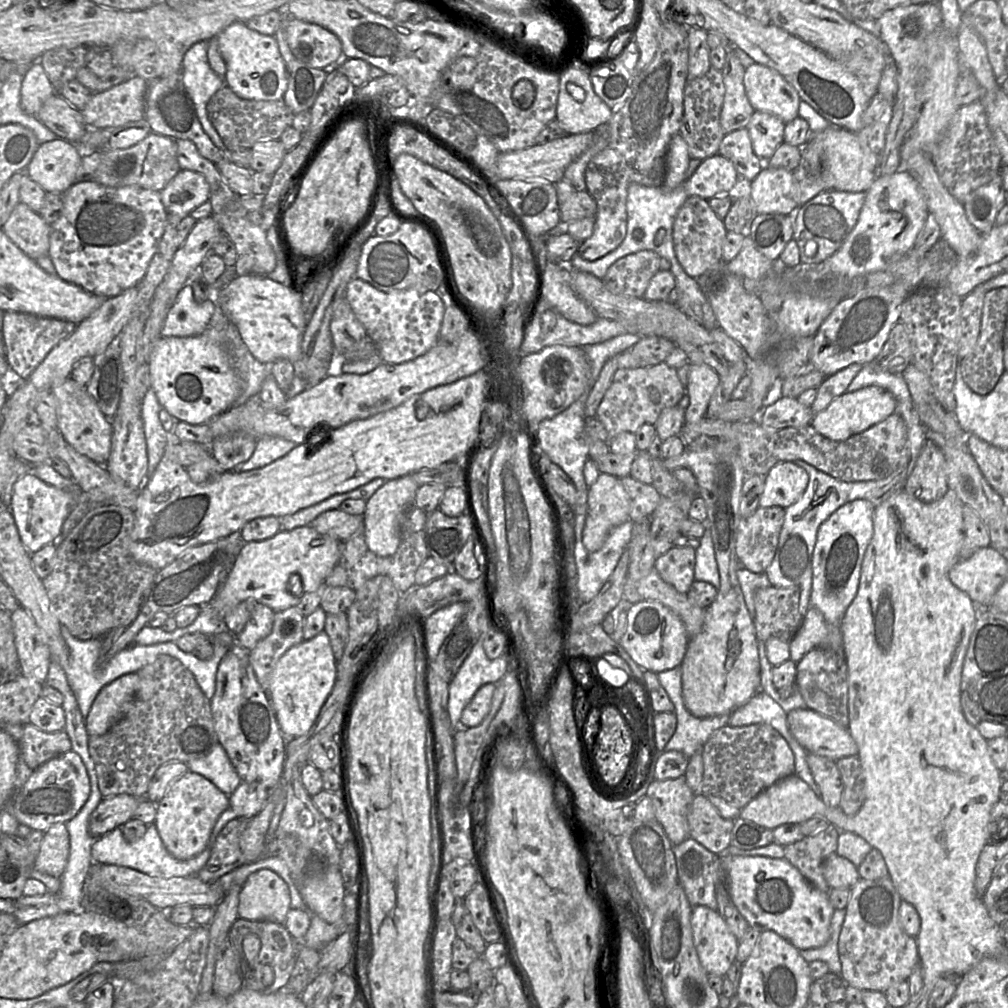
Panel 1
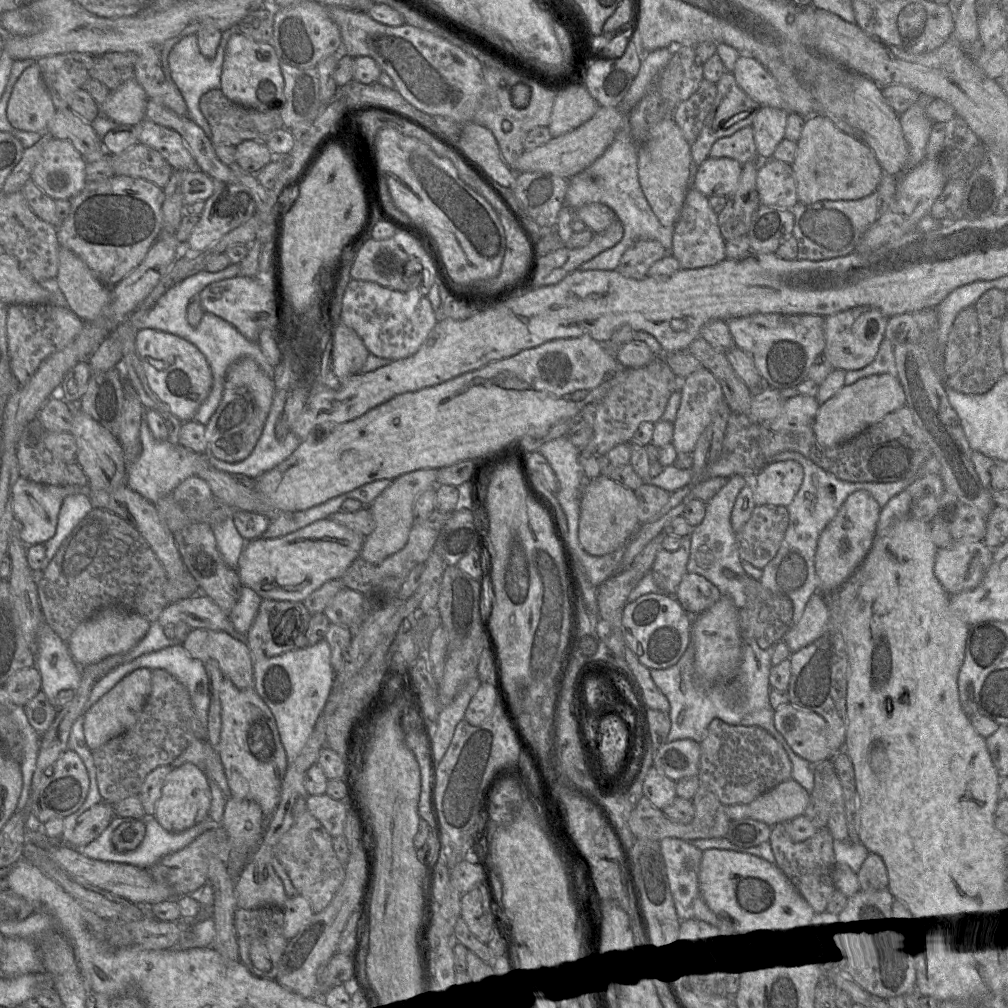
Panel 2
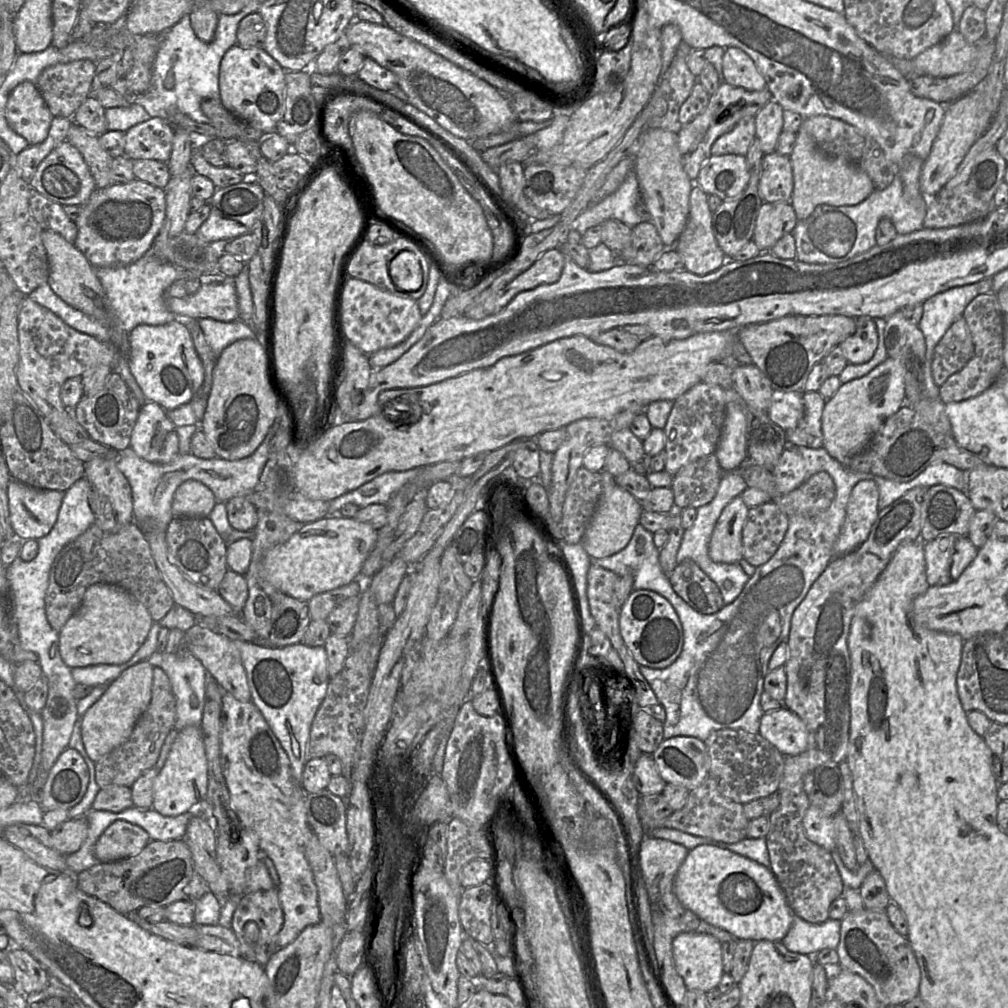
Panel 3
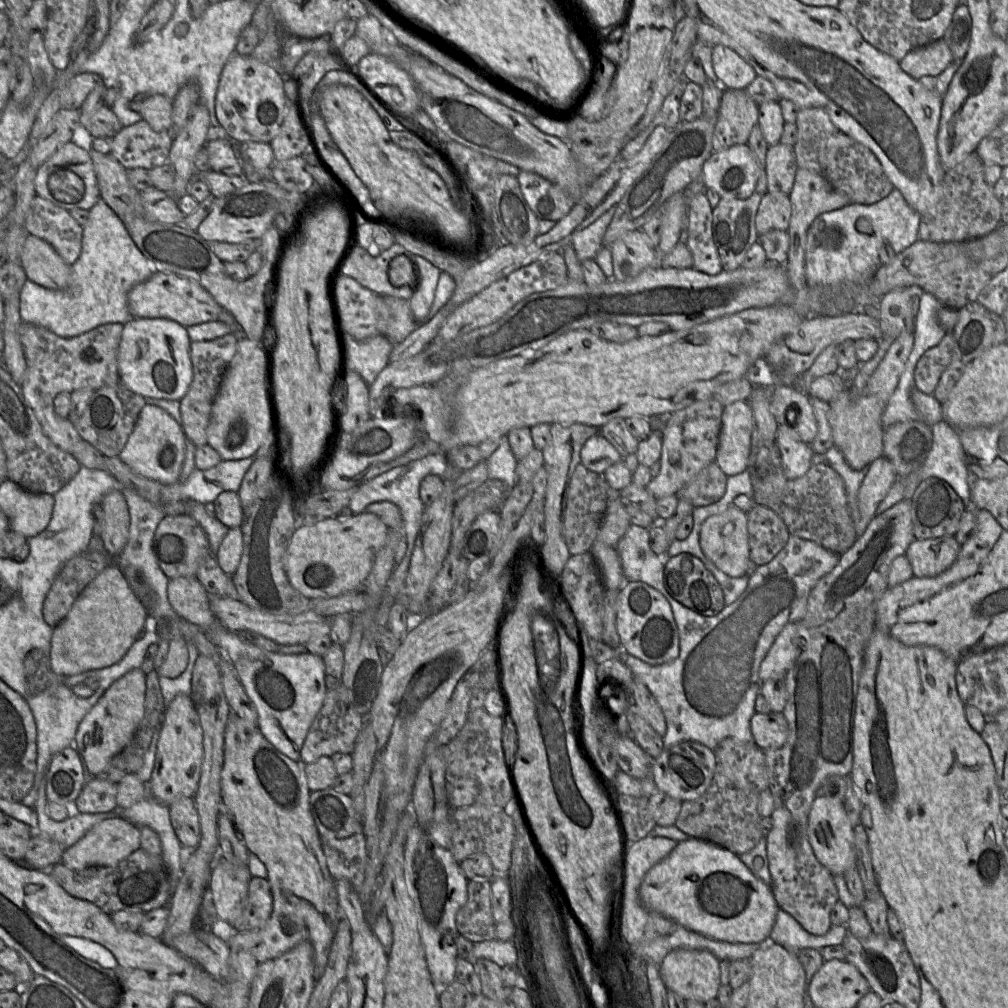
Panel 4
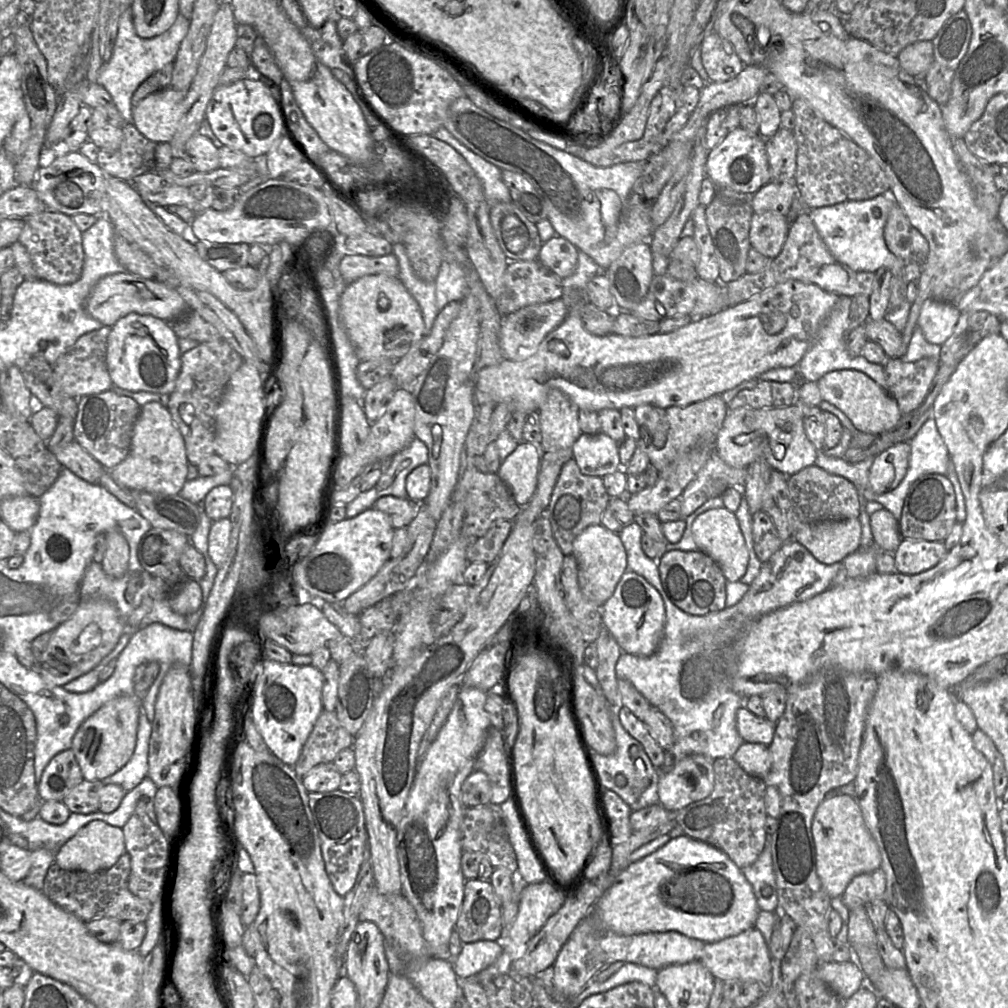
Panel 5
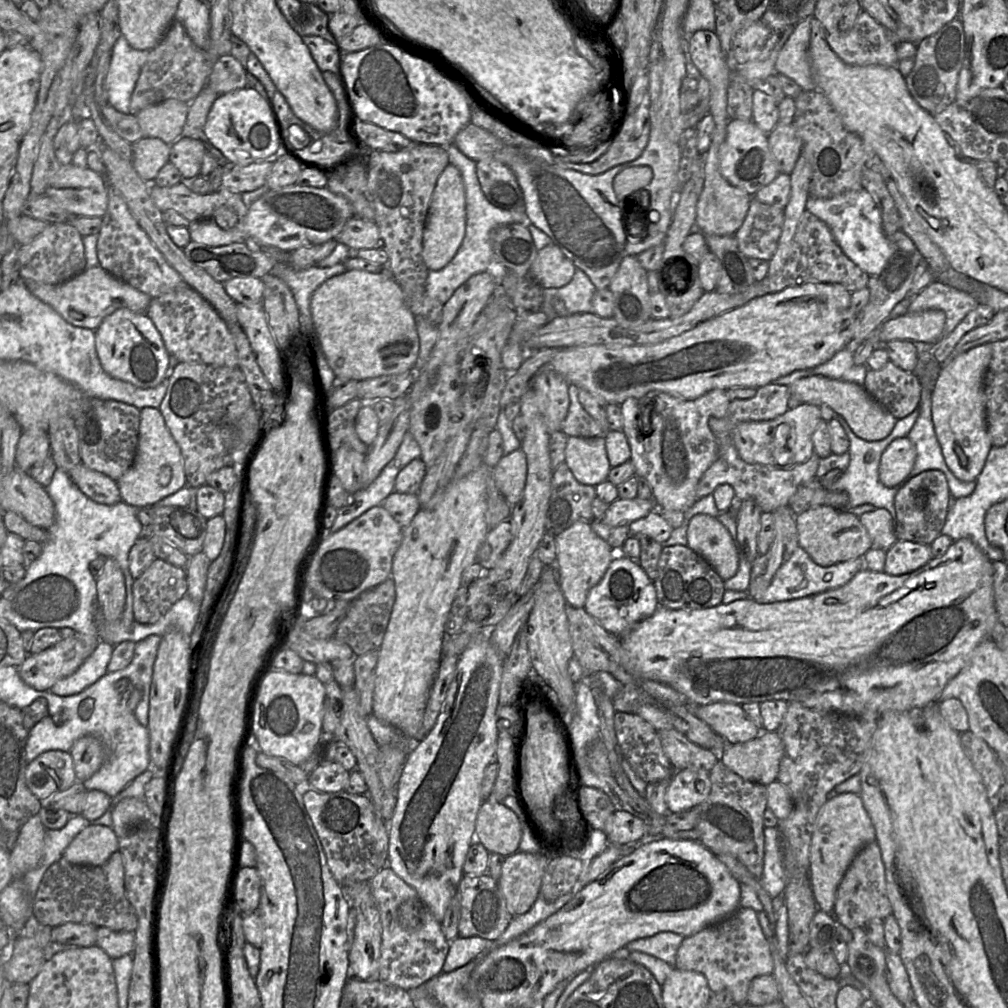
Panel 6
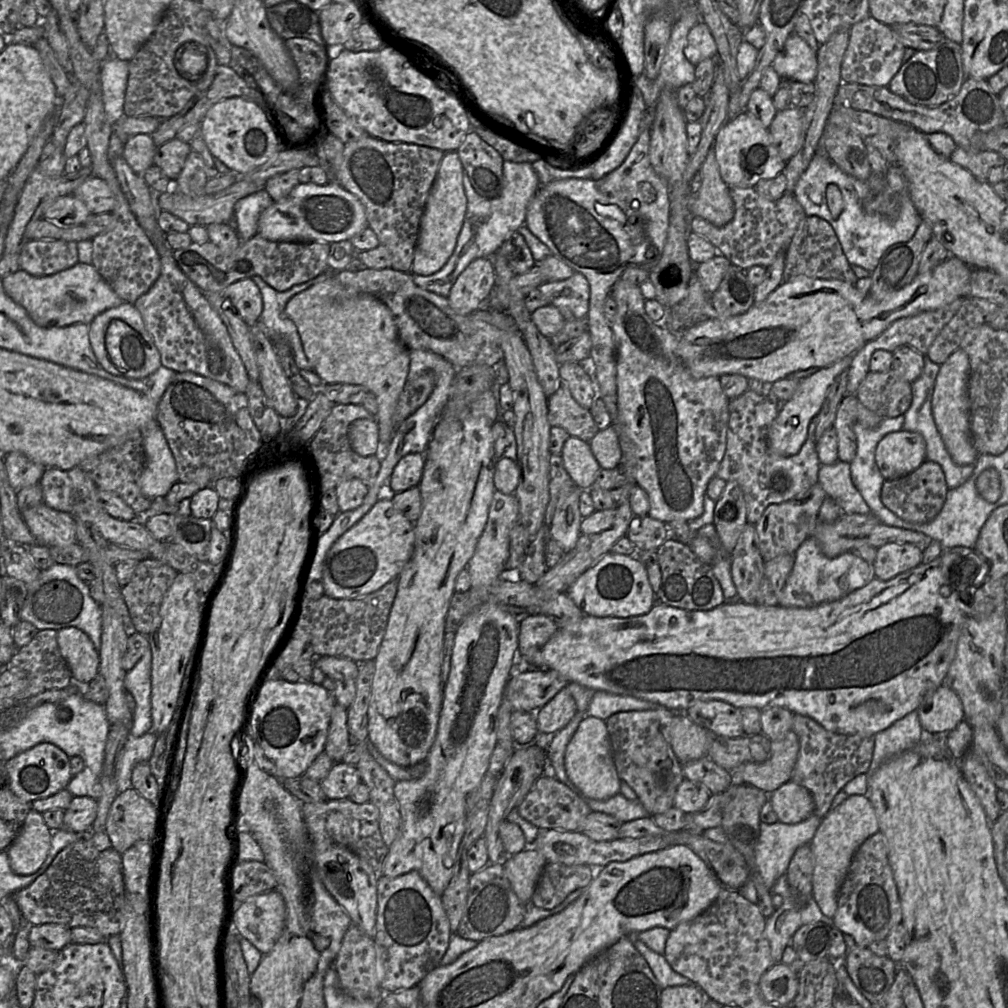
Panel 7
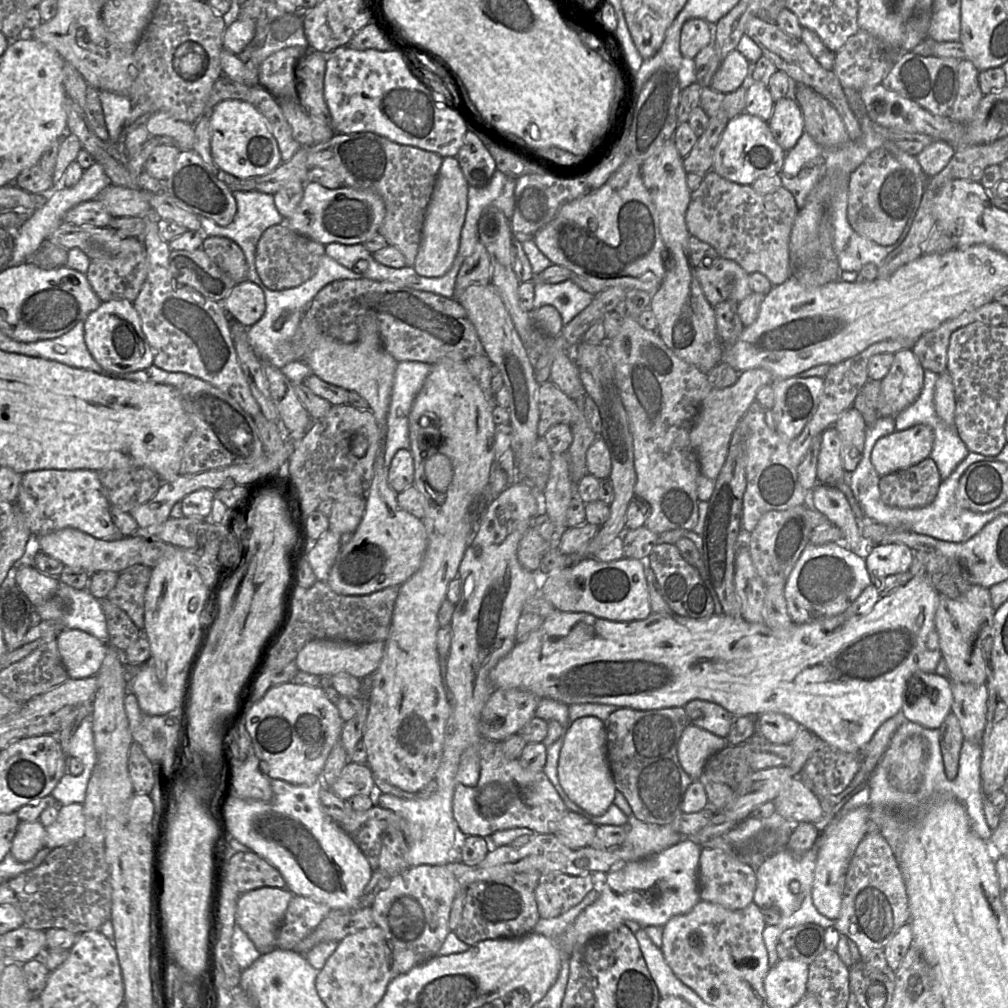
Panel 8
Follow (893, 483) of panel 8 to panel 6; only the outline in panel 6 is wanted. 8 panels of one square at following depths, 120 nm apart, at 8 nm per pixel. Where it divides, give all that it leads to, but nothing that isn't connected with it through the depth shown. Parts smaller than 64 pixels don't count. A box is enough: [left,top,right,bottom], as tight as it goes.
[894,470,950,545]

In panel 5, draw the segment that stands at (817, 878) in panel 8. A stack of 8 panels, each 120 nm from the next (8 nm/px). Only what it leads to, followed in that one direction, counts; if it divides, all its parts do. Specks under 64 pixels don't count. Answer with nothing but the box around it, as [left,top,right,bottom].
[812,794,880,898]

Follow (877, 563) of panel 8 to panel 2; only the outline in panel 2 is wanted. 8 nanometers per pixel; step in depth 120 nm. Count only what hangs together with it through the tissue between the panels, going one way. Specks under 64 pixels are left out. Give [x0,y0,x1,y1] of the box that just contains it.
[934,540,994,594]

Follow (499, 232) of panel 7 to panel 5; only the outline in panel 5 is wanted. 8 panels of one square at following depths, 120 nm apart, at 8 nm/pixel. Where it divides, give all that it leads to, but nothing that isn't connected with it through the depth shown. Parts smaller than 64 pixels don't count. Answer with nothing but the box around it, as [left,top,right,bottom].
[432,127,512,311]

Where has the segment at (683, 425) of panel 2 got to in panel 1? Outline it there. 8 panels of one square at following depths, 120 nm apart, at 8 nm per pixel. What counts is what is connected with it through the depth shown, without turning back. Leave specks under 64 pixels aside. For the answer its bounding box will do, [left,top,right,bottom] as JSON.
[684,363,719,424]

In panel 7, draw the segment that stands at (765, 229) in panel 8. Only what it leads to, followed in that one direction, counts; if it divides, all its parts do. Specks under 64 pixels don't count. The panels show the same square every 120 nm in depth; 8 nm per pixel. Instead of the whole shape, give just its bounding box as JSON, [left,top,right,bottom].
[690,187,806,270]

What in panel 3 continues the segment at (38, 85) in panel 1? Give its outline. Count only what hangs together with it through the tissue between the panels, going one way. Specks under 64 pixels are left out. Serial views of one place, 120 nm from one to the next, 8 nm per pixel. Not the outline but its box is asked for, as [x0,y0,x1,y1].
[5,81,54,146]

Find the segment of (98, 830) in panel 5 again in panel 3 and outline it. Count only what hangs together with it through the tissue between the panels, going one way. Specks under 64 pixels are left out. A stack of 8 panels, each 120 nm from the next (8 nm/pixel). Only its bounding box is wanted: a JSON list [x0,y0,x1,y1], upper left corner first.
[94,820,150,863]

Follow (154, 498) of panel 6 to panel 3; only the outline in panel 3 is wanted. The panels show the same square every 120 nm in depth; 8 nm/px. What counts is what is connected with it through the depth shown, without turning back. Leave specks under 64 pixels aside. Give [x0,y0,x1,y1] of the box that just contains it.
[129,401,179,463]

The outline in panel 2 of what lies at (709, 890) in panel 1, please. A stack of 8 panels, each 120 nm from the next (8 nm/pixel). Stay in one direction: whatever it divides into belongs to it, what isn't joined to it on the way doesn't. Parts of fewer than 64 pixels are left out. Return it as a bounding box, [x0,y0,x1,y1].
[659,838,724,929]

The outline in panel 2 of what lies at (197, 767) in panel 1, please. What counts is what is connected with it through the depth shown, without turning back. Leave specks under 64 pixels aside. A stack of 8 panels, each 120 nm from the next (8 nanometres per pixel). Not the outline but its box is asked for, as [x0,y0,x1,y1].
[171,741,231,798]

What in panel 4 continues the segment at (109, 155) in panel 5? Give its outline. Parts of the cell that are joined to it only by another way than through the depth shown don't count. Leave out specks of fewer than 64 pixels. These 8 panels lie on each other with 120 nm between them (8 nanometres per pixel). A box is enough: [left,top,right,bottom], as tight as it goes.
[110,120,172,170]

